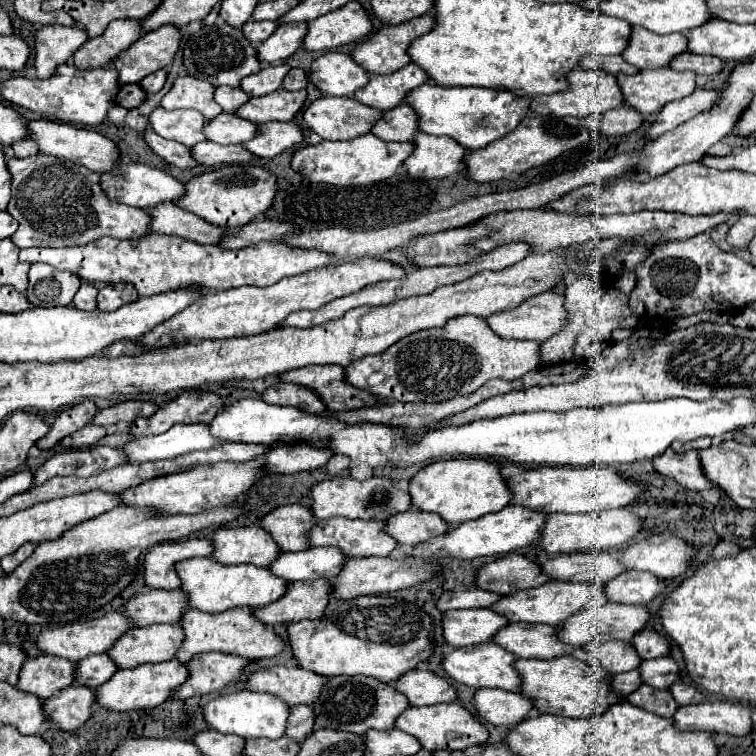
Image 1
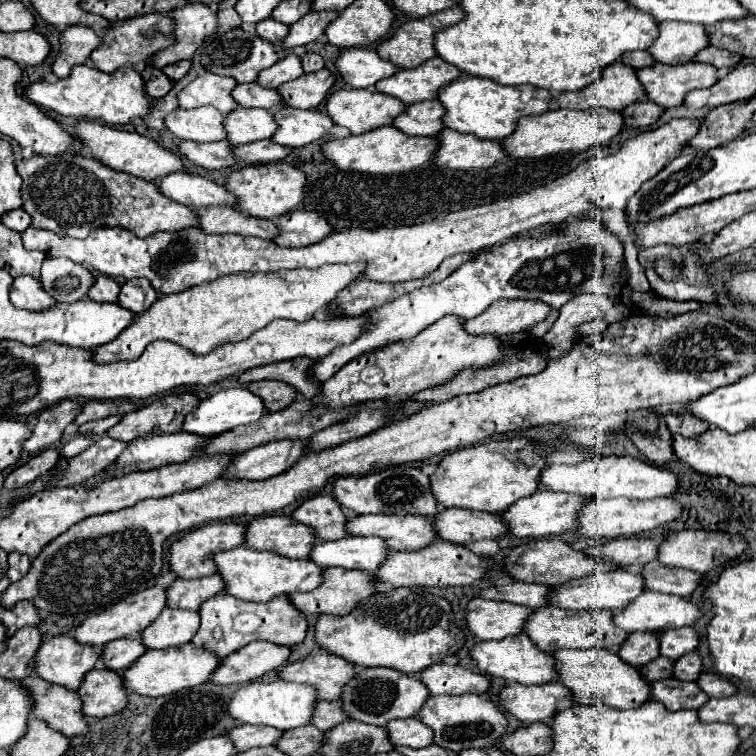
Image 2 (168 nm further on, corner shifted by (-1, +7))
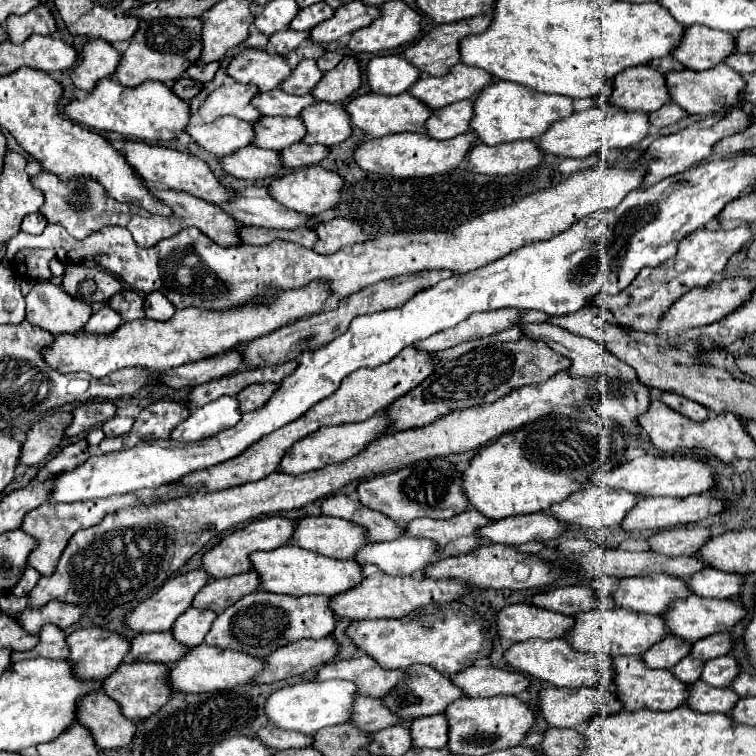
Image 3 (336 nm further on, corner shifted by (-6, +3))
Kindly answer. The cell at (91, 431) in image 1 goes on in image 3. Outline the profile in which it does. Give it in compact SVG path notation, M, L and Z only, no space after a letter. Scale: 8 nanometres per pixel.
M116 416L116 418L110 418L108 422L104 422L102 430L104 430L106 436L120 436L120 434L126 434L132 428L132 422L134 422L134 418Z

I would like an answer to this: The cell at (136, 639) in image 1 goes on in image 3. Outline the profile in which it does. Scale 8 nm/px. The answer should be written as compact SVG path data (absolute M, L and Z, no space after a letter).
M188 608L184 614L180 614L172 626L172 636L184 644L184 646L196 646L204 642L204 636L208 634L212 620L216 614L212 610L200 610L200 608Z

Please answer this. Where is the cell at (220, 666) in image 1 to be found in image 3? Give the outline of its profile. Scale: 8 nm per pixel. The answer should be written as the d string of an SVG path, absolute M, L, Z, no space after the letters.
M320 638L320 640L298 640L298 642L292 642L292 644L286 644L278 650L274 650L272 654L268 654L264 660L264 668L256 674L256 680L252 682L258 682L258 684L270 684L270 682L276 682L276 680L284 680L284 678L292 678L292 676L298 676L306 670L312 670L312 668L318 668L318 666L324 666L326 662L330 662L336 654L338 646L332 638Z

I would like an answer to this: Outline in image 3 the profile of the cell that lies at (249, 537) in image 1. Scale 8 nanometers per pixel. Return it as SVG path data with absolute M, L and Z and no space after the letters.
M304 516L296 520L290 544L330 558L352 558L368 542L364 540L364 528L352 522L330 516Z

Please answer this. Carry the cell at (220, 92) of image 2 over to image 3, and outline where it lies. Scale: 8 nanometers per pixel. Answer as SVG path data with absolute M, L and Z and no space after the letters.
M222 84L208 94L206 102L200 106L198 116L204 122L214 122L220 116L232 114L240 120L254 122L260 118L260 112L250 106L250 98L258 94L258 88L252 84Z

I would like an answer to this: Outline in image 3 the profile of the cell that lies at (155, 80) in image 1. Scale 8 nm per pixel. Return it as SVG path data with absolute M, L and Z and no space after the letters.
M190 64L186 70L186 76L196 82L208 82L212 80L214 72L216 72L216 64L196 64L196 66Z

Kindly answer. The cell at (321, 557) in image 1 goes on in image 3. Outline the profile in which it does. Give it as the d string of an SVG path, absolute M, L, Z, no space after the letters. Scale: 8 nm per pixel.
M402 536L390 542L376 542L360 548L354 554L358 564L374 564L390 576L412 576L420 574L430 562L436 562L436 544L428 538Z

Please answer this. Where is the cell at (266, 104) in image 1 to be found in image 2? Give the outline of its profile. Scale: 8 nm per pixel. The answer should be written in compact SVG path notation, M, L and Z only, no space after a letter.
M321 68L317 72L311 72L311 74L303 74L303 78L297 78L297 80L291 80L283 86L279 86L279 94L285 98L285 106L291 106L291 108L317 108L327 92L331 90L331 86L335 84L337 76L327 70L327 68Z

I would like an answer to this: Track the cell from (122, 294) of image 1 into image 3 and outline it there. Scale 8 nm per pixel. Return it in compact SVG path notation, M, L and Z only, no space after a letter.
M150 292L144 296L144 312L146 318L152 320L168 320L176 312L176 308L172 308L172 304L168 302L168 298L164 298L164 294Z

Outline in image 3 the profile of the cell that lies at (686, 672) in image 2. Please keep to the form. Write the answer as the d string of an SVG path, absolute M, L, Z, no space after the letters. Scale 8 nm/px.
M718 656L716 660L708 660L702 668L702 680L710 686L728 688L728 682L738 674L738 664L730 656Z

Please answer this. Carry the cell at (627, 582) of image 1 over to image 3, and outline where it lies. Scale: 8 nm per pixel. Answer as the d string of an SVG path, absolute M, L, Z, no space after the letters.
M702 568L684 582L690 586L692 594L702 598L732 598L740 594L740 584L742 584L738 574L720 572L714 568L712 570Z

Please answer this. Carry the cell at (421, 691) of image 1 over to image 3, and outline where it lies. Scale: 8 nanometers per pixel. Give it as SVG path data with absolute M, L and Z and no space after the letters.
M468 666L452 676L452 682L468 698L488 698L498 694L518 694L528 688L530 680L524 674L498 670L492 666Z

